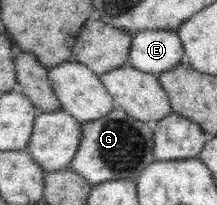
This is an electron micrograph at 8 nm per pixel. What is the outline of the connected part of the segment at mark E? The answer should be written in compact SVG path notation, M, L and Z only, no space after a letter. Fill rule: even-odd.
M146 30L133 34L131 65L157 75L177 67L185 45L176 30Z

